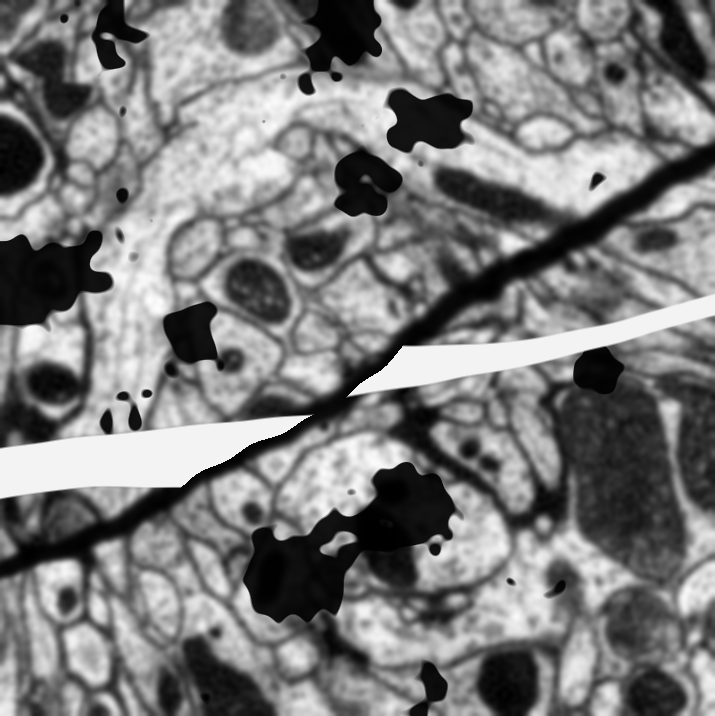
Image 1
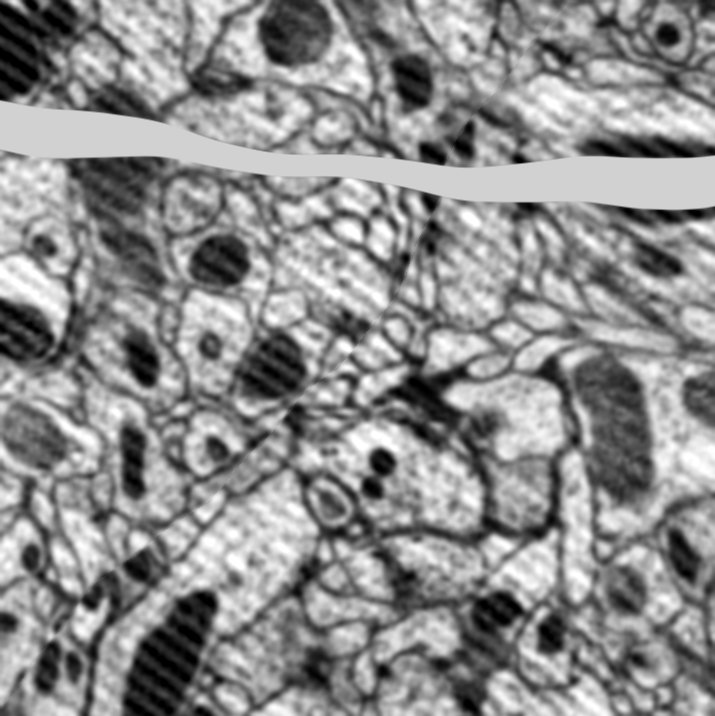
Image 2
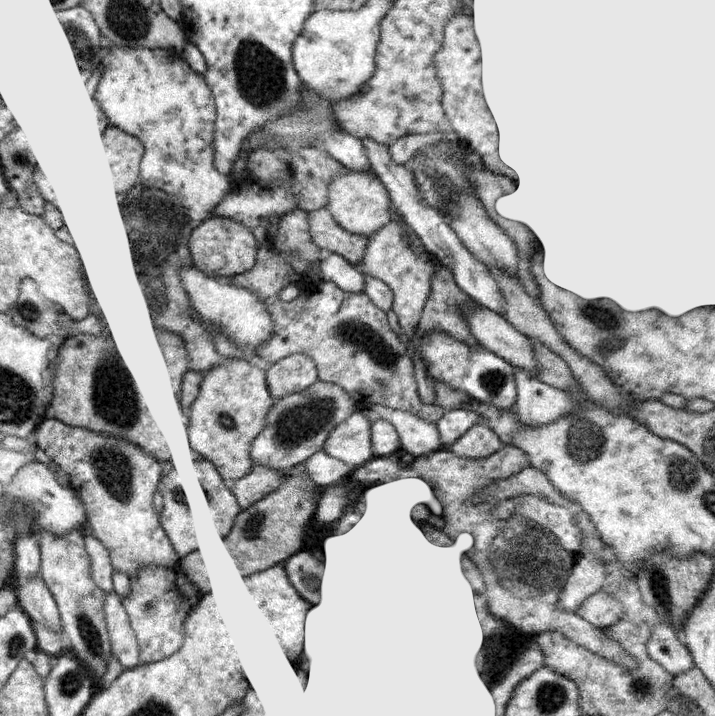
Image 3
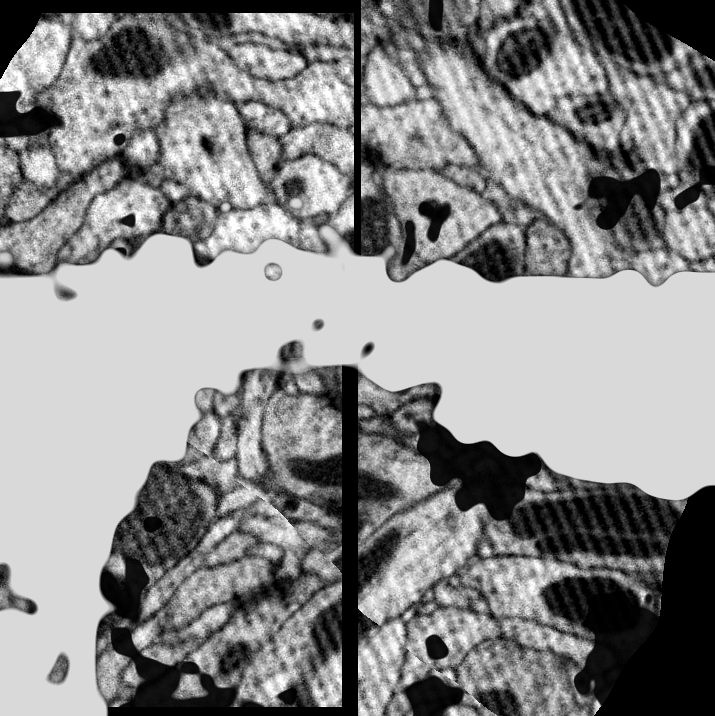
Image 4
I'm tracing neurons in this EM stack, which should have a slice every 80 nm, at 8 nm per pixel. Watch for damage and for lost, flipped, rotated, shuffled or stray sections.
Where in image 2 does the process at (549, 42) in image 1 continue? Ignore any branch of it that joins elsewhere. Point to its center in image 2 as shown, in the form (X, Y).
(629, 3)

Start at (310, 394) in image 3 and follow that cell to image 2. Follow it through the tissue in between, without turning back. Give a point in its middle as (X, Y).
(282, 362)

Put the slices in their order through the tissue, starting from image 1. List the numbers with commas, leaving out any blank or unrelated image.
1, 4, 2, 3

